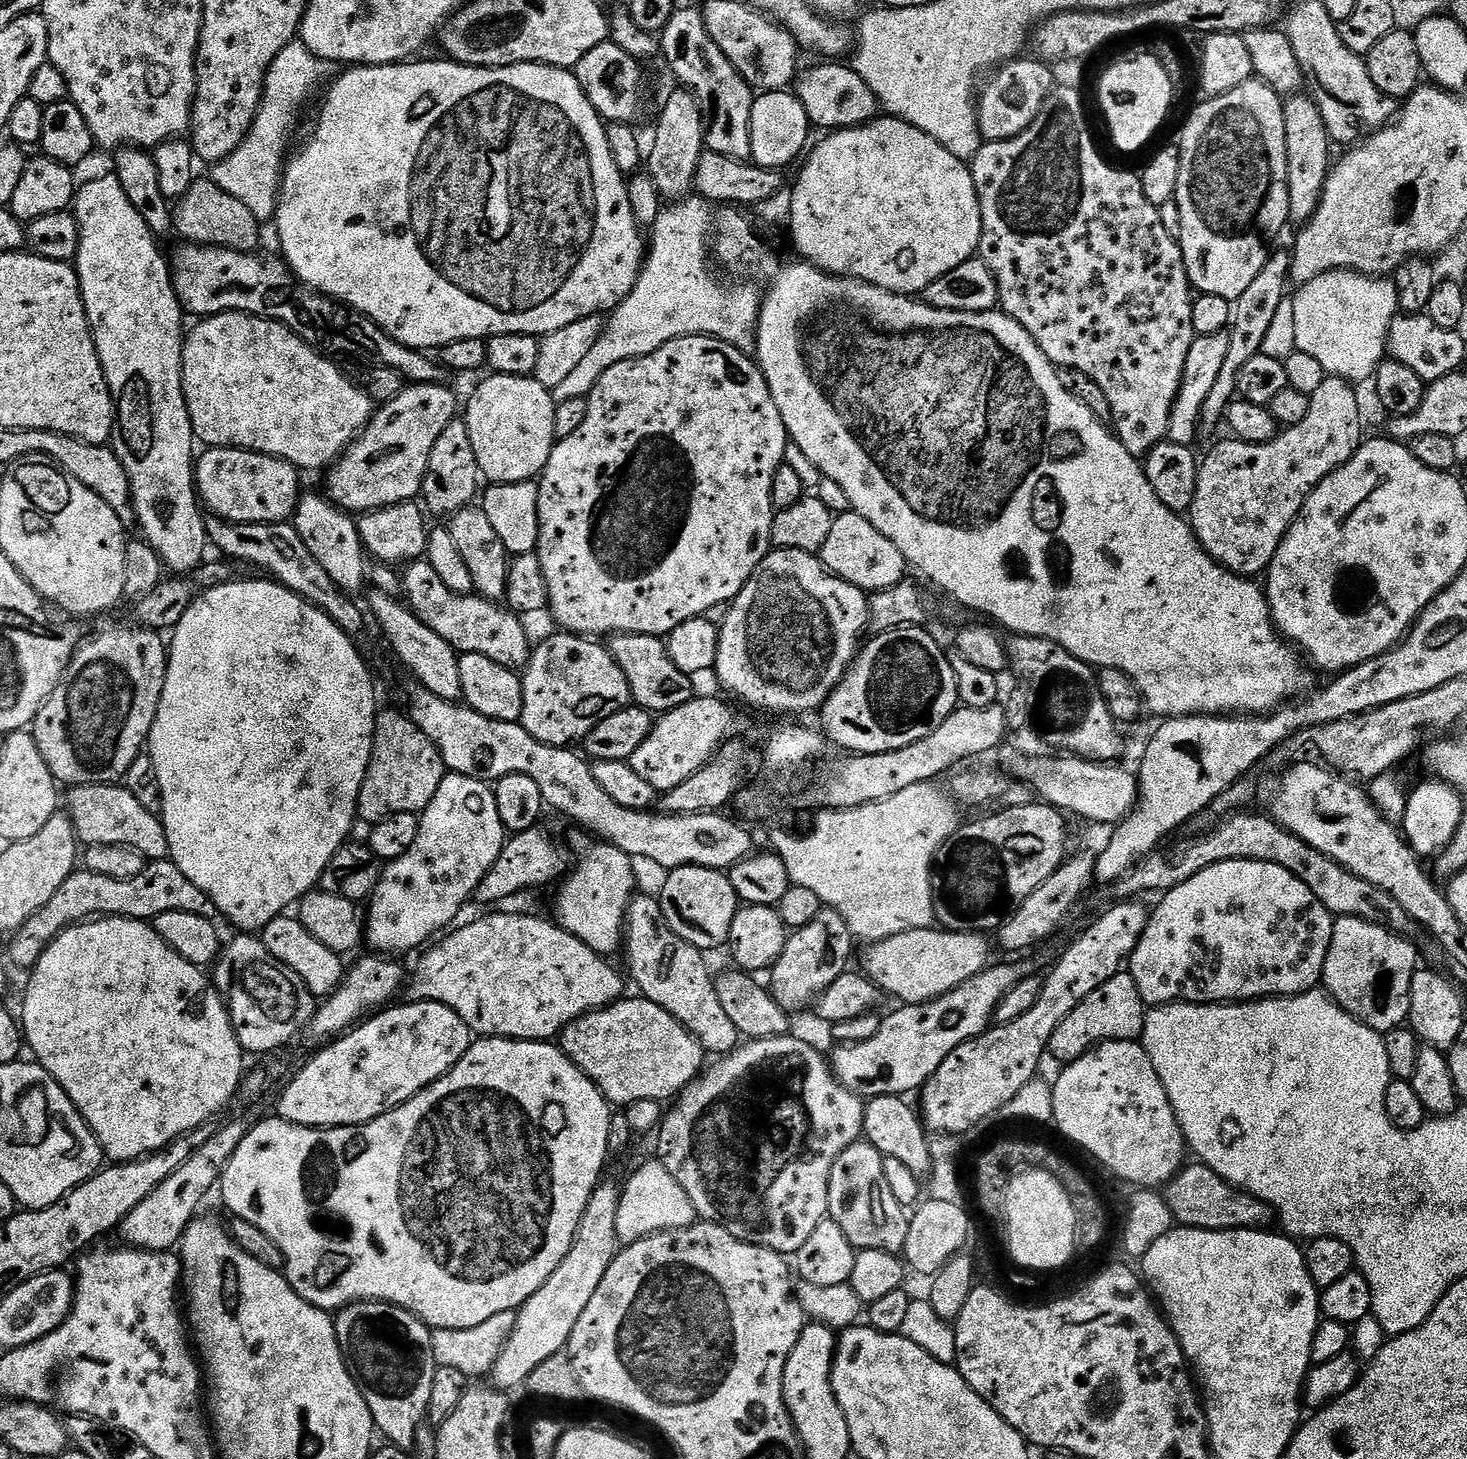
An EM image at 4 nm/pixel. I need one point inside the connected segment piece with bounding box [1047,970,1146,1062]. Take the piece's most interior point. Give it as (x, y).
(1115, 1011)

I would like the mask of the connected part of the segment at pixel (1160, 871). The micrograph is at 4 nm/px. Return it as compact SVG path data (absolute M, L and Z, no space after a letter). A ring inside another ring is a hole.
M1232 814L1221 819L1217 828L1212 828L1209 832L1204 832L1201 836L1192 836L1189 840L1184 840L1181 844L1176 844L1172 848L1172 860L1168 856L1163 856L1163 851L1156 850L1150 856L1144 857L1136 863L1135 868L1131 868L1122 882L1115 885L1117 897L1136 898L1139 892L1156 892L1163 894L1169 892L1175 884L1186 882L1194 878L1202 870L1214 866L1218 862L1227 860L1253 860L1254 862L1270 862L1290 870L1337 917L1353 916L1368 920L1372 924L1381 924L1383 928L1397 934L1408 934L1413 931L1412 919L1394 902L1394 898L1388 892L1384 892L1378 886L1358 878L1353 872L1348 872L1338 862L1326 858L1314 846L1302 842L1294 834L1290 834L1280 824L1272 819L1271 815L1264 816L1244 816L1248 814Z

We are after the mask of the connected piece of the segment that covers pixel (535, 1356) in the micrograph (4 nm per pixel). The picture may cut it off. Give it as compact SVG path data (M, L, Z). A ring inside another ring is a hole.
M601 1179L590 1194L570 1254L558 1262L558 1270L554 1270L545 1284L516 1312L514 1330L490 1373L495 1387L501 1390L516 1388L519 1384L521 1387L546 1358L561 1355L567 1349L570 1334L574 1334L574 1326L578 1326L578 1318L582 1318L582 1310L586 1310L590 1298L594 1298L594 1290L602 1286L602 1278L606 1278L606 1270L610 1270L610 1262L618 1251L616 1226L622 1191L619 1183L616 1185L608 1179Z

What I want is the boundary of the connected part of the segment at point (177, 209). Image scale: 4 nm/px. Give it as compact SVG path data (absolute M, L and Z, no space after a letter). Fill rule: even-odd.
M211 178L193 179L183 198L175 201L172 208L172 227L181 241L190 244L209 244L215 248L229 248L239 252L256 252L260 244L261 221L250 214L244 203L226 194Z

